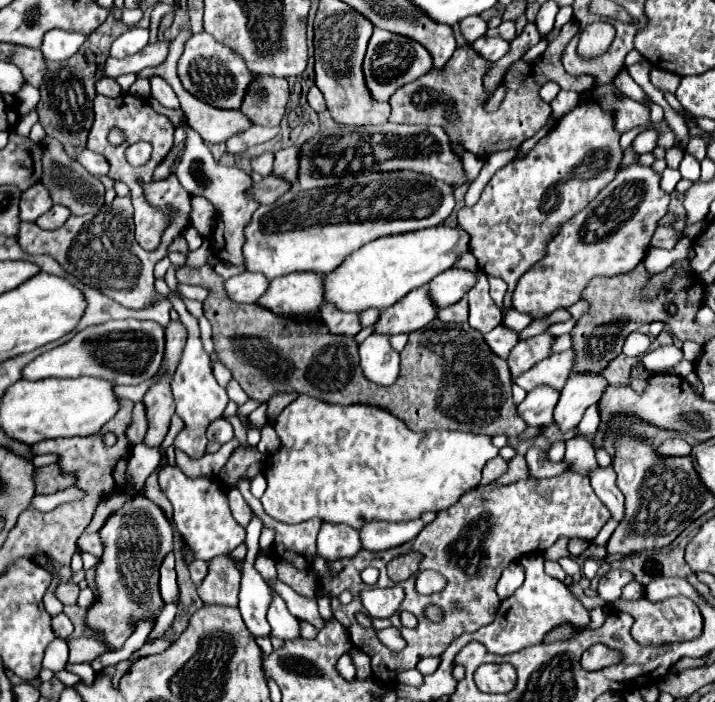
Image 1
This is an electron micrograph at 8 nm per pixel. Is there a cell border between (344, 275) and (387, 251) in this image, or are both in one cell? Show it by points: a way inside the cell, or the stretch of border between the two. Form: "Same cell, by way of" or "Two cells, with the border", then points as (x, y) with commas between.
Same cell, by way of (369, 276)

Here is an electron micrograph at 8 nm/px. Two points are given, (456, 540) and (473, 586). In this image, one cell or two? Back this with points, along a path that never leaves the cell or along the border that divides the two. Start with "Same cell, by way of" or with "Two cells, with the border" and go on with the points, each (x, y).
Same cell, by way of (455, 567)

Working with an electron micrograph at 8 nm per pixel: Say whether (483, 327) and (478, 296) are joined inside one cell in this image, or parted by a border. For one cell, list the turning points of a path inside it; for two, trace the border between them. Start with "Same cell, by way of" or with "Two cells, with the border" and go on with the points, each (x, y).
Same cell, by way of (486, 325)

